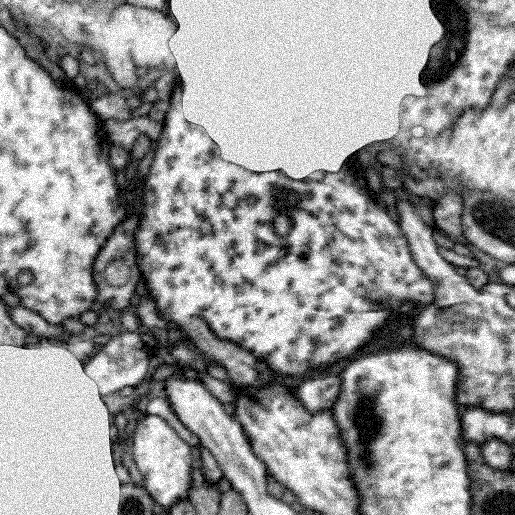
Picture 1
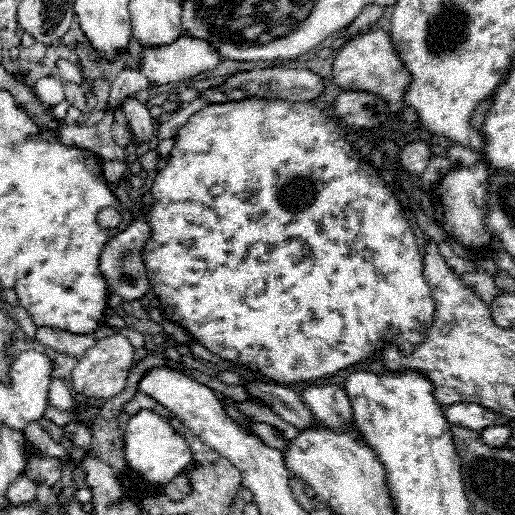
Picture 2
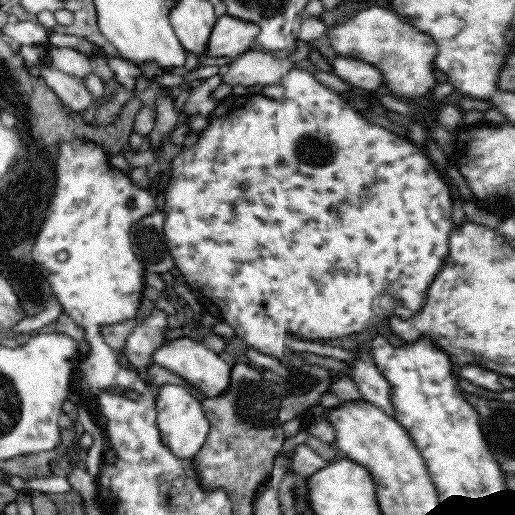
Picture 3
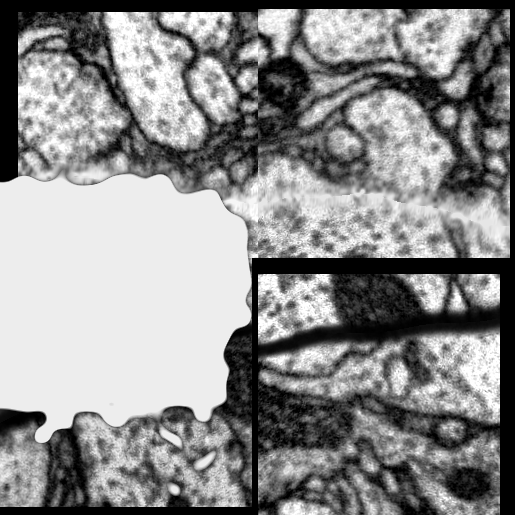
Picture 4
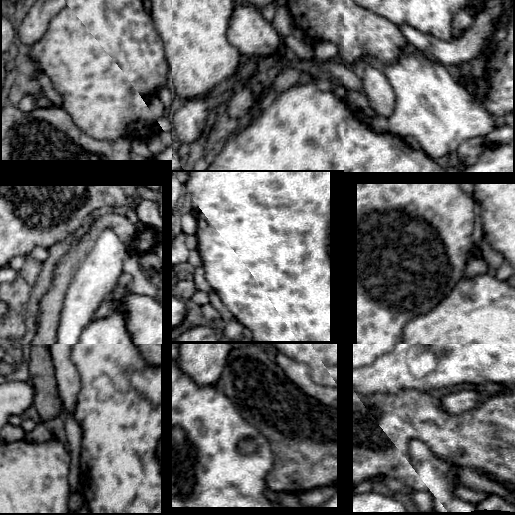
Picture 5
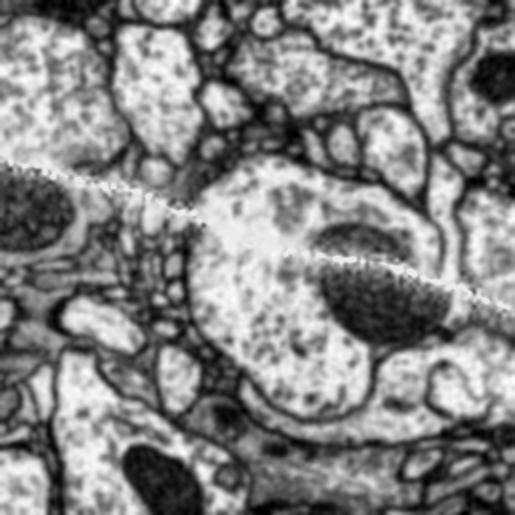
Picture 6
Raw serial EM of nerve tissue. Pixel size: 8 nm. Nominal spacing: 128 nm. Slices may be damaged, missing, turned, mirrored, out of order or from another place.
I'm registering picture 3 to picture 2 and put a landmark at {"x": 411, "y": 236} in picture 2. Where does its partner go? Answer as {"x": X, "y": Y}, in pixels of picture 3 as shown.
{"x": 438, "y": 186}

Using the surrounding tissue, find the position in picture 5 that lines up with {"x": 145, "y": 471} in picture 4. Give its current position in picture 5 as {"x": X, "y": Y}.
{"x": 145, "y": 478}

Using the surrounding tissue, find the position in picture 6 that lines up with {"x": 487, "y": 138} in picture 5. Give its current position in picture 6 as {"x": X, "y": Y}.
{"x": 458, "y": 167}

